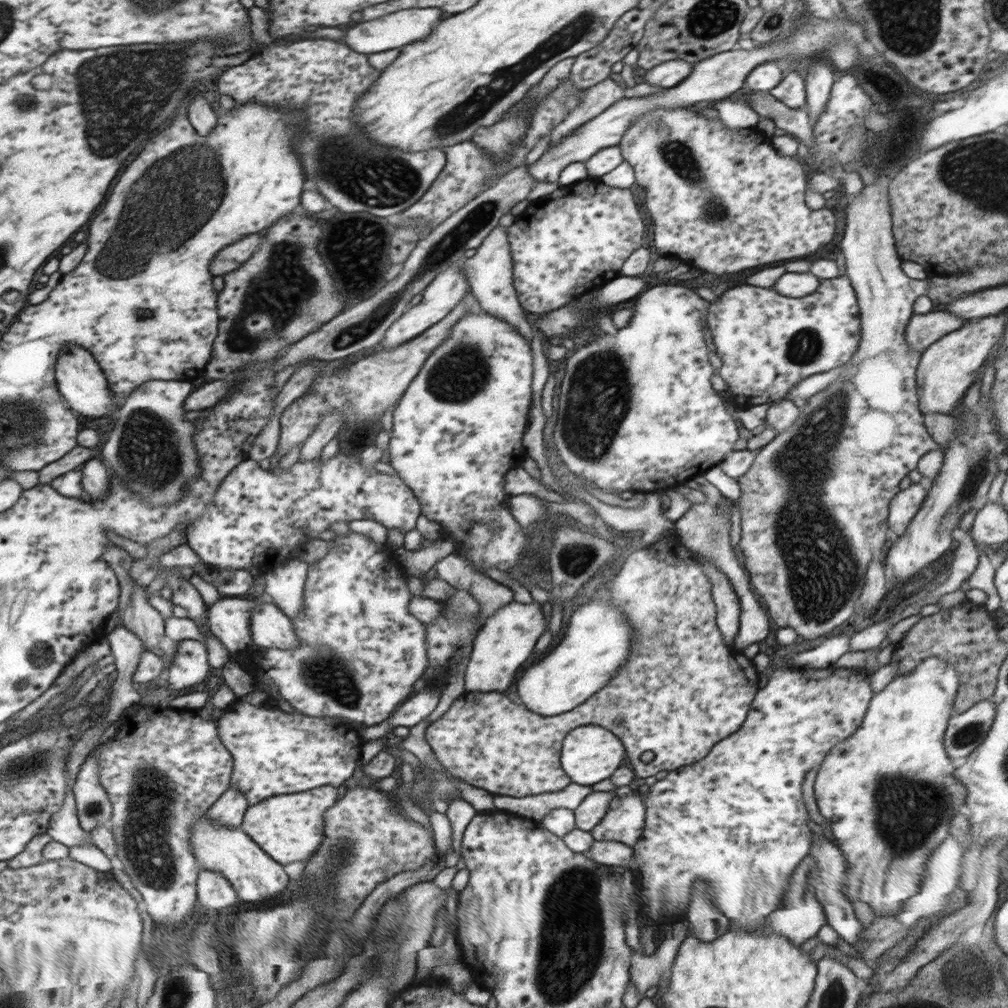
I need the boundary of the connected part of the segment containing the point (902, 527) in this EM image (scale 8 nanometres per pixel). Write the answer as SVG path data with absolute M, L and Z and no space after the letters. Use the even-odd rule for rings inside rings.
M911 483L908 488L900 489L892 499L887 521L888 526L896 534L907 532L908 525L920 510L927 494L928 490L924 483Z

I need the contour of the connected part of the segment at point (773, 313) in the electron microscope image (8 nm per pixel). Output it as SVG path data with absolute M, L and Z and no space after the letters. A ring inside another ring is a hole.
M846 275L820 282L820 288L806 298L784 298L772 288L744 284L730 288L716 304L710 304L708 327L712 330L716 354L722 359L722 366L716 373L726 382L727 395L736 396L740 407L772 404L785 399L804 378L842 368L850 362L860 345L860 307L854 287Z

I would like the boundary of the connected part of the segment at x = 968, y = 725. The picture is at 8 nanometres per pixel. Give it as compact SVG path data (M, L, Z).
M991 699L976 703L966 712L950 717L943 738L948 756L967 757L986 738L996 716L996 705Z

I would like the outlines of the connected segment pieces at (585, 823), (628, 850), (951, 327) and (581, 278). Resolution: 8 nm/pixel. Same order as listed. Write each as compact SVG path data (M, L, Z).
M615 789L590 793L573 812L575 814L576 829L591 832L594 826L600 824L602 819L606 817L615 796L617 796Z
M594 841L588 856L592 861L606 867L622 871L630 867L630 861L635 855L632 847L615 841Z
M929 311L925 314L916 314L909 318L906 326L906 344L920 354L924 353L932 343L940 338L959 330L975 319L958 318L946 311Z
M587 179L574 185L560 186L549 196L531 201L507 231L513 260L513 285L518 300L526 312L538 314L556 310L575 301L574 294L581 297L582 294L596 291L618 277L618 270L626 258L642 246L646 226L634 202L634 194L629 188L614 188L599 179Z

